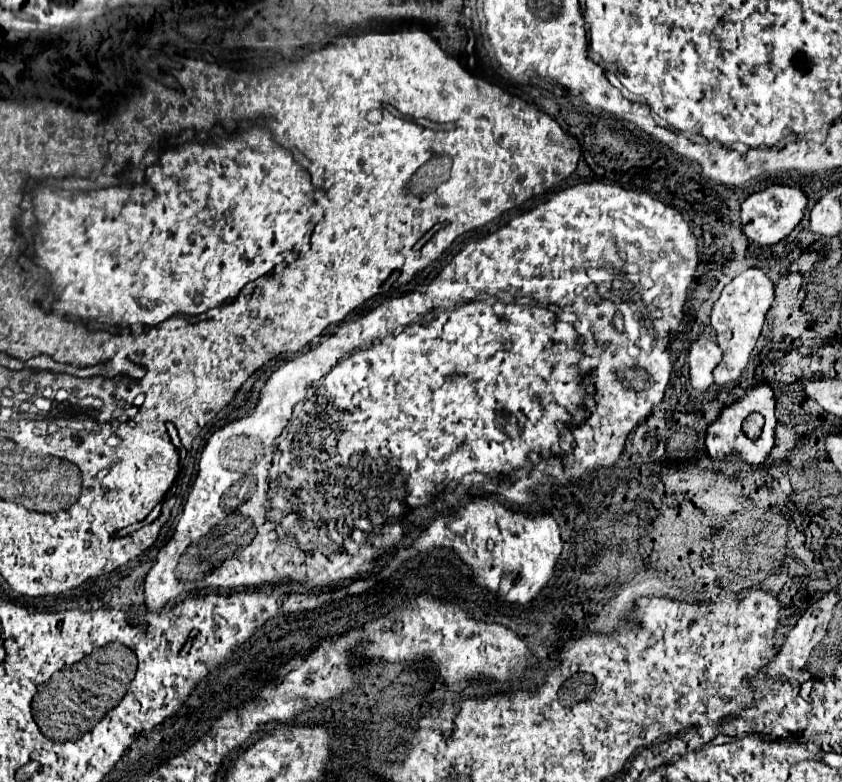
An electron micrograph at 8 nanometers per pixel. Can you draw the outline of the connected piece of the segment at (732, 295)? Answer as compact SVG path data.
M748 269L738 277L734 277L724 287L722 295L716 299L710 313L710 327L716 331L718 345L722 349L722 361L714 371L716 385L728 385L740 379L744 367L748 365L750 353L760 335L764 317L766 317L766 311L770 309L772 299L774 299L774 283L760 269Z

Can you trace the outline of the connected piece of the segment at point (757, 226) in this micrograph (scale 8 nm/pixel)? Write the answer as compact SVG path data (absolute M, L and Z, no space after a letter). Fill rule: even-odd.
M770 185L758 193L752 193L740 207L740 221L742 231L750 241L756 241L760 245L774 245L790 235L790 231L802 221L806 211L806 195L798 187L788 185Z

